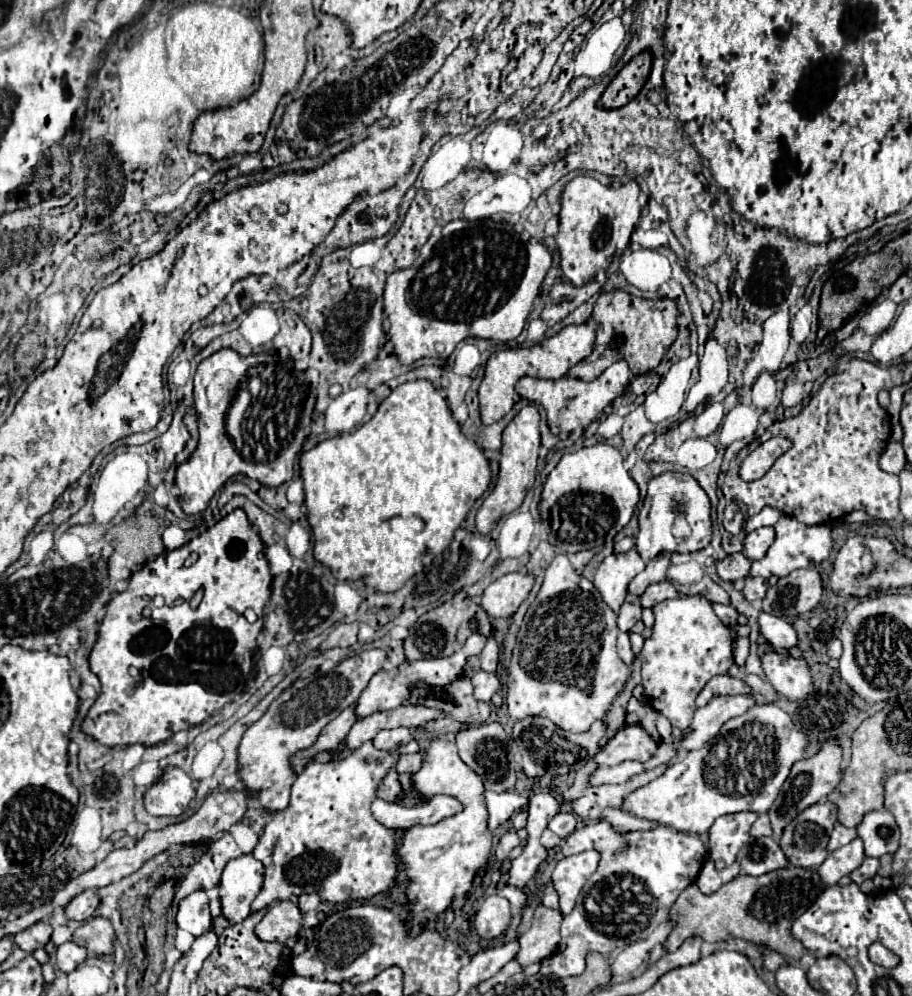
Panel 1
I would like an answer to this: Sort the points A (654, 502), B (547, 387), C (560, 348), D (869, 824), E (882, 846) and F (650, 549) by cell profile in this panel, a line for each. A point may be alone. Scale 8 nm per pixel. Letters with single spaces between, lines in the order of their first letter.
A F
B
C
D E

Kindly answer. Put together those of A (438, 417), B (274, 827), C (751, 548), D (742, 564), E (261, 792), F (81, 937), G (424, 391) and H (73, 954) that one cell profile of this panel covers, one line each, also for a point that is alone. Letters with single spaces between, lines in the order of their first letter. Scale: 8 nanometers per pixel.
A G
B
C
D
E
F
H

